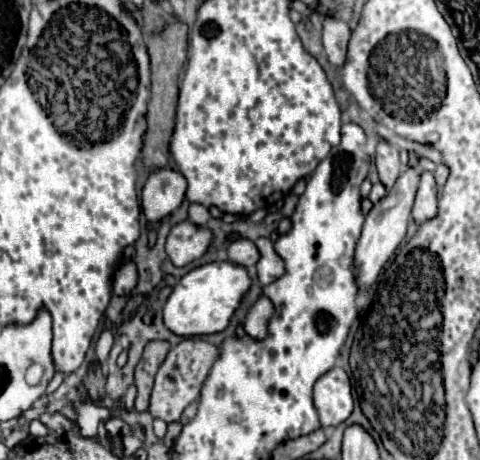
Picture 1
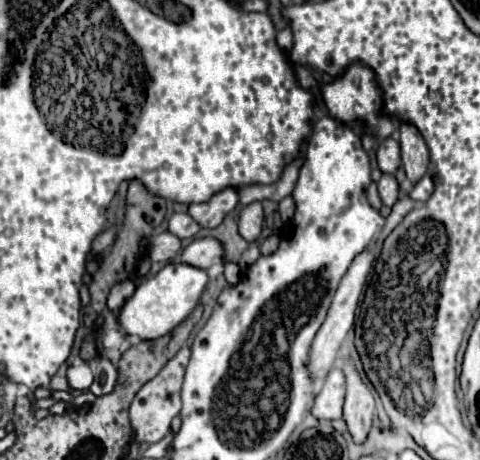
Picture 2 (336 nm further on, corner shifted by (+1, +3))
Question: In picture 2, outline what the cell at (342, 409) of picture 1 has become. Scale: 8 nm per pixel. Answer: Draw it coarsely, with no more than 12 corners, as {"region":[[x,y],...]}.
{"region":[[331,369],[311,413],[341,419],[345,375]]}

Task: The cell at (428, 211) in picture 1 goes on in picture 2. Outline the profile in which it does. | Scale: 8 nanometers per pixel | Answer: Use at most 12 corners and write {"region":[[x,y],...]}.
{"region":[[401,125],[401,157],[415,185],[429,167],[429,149],[419,131]]}

